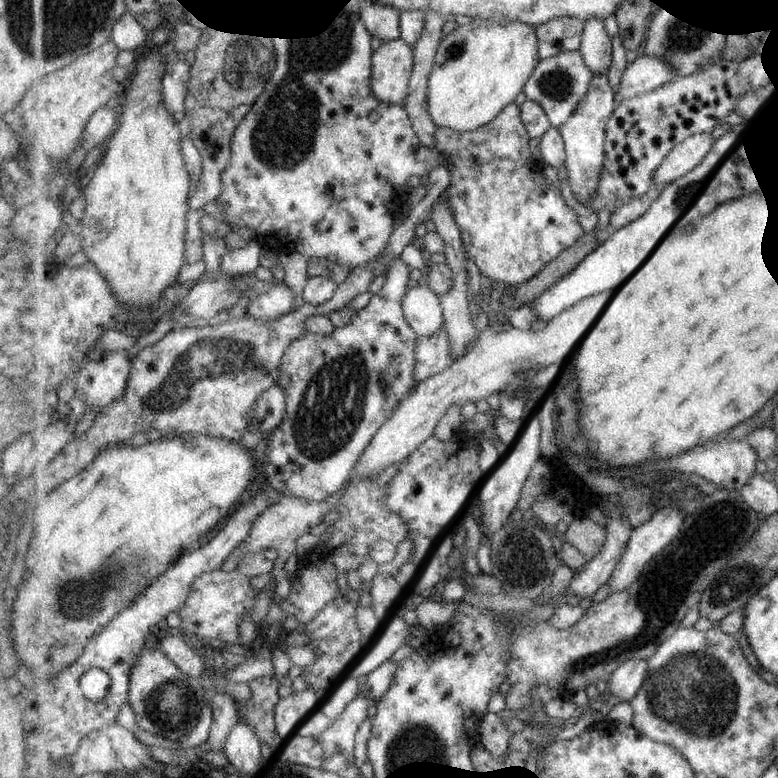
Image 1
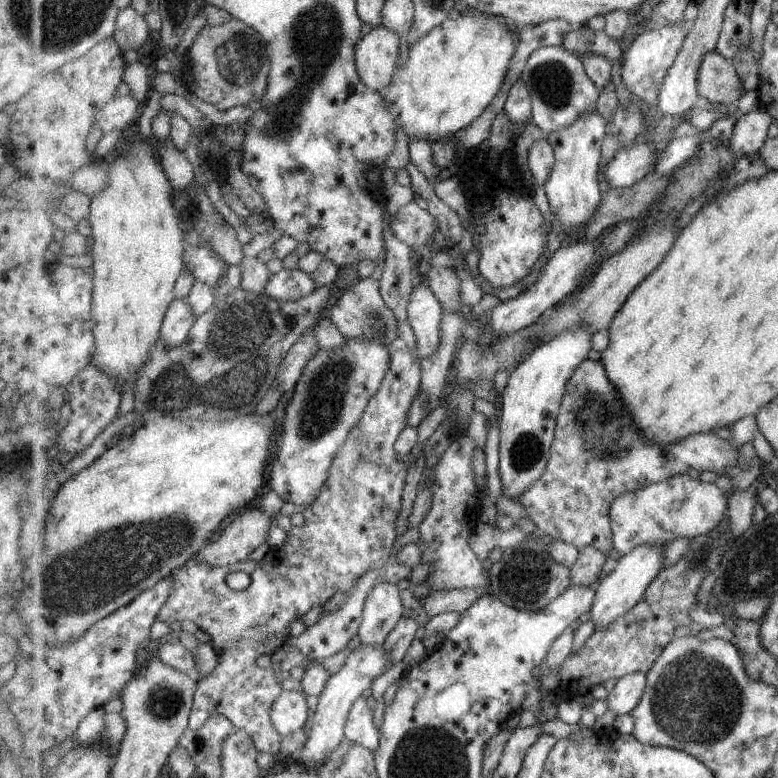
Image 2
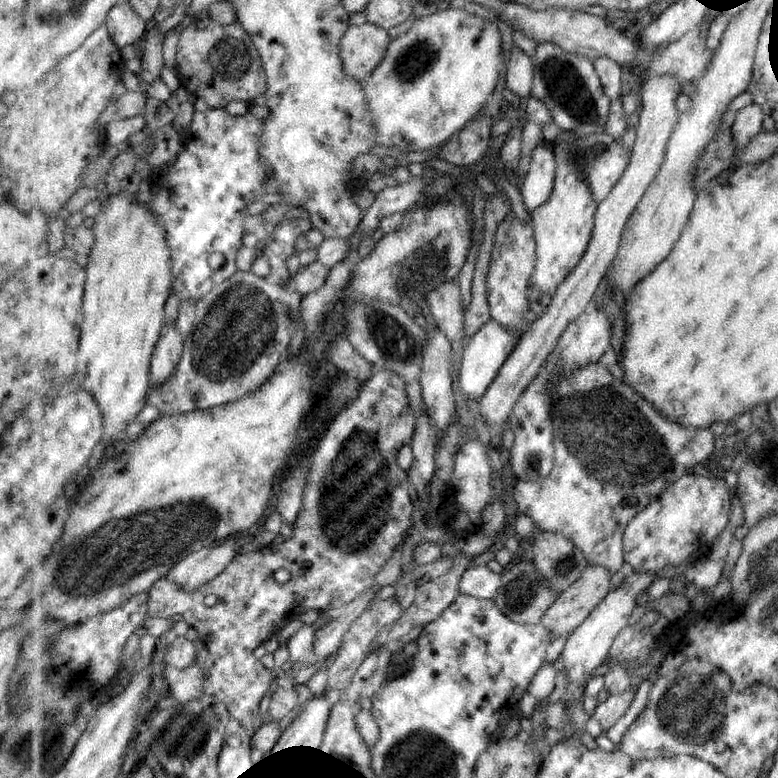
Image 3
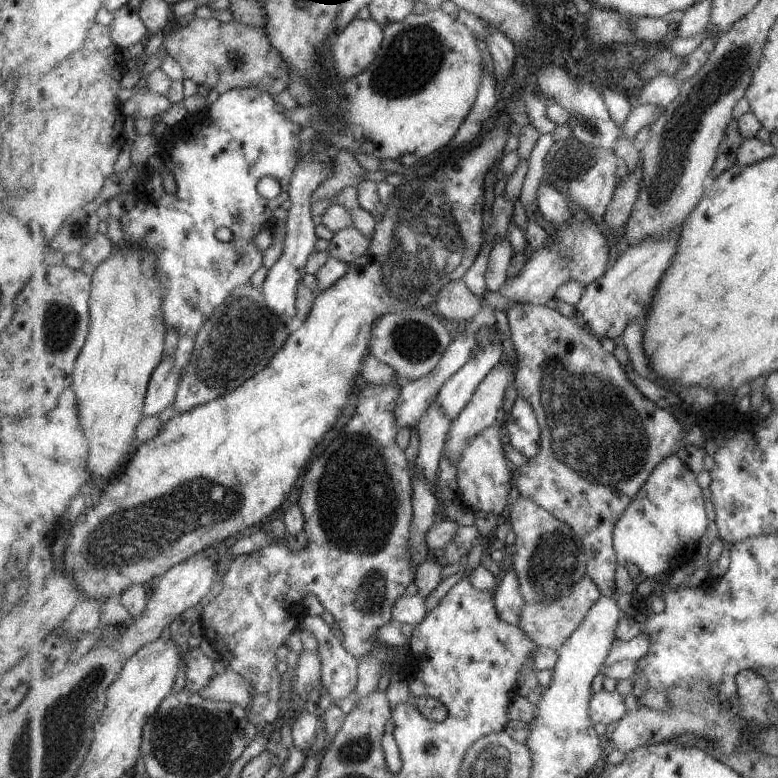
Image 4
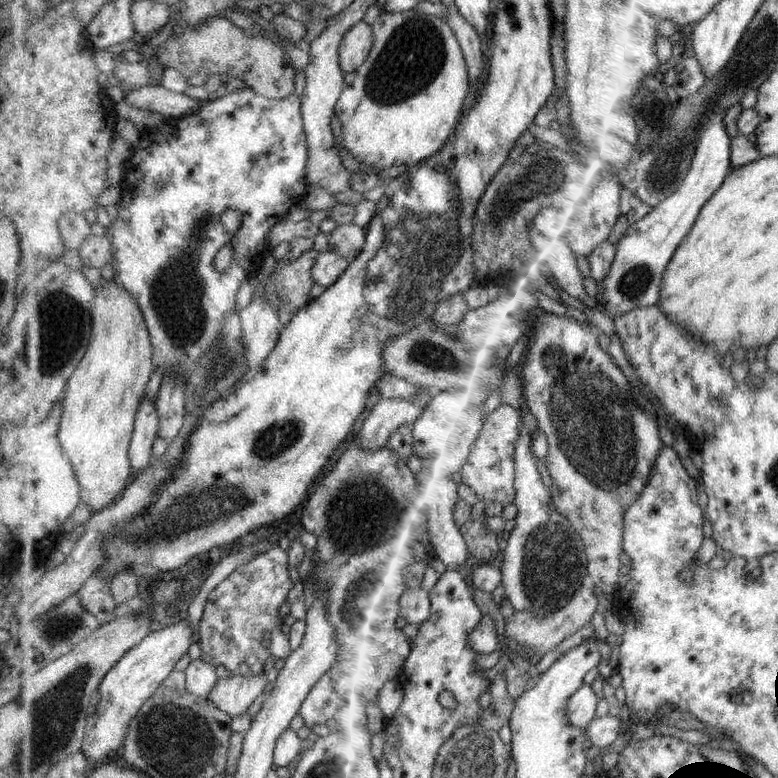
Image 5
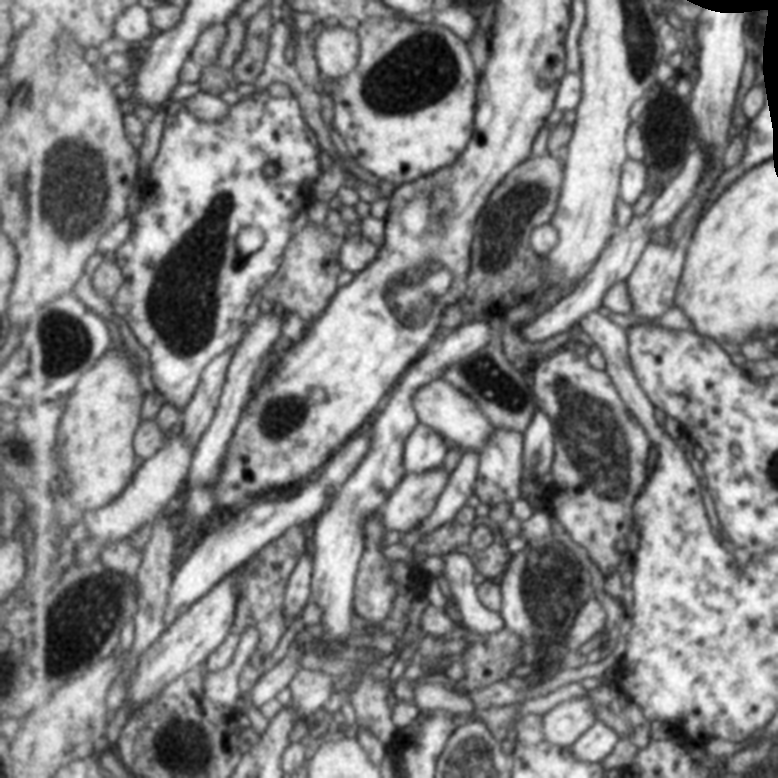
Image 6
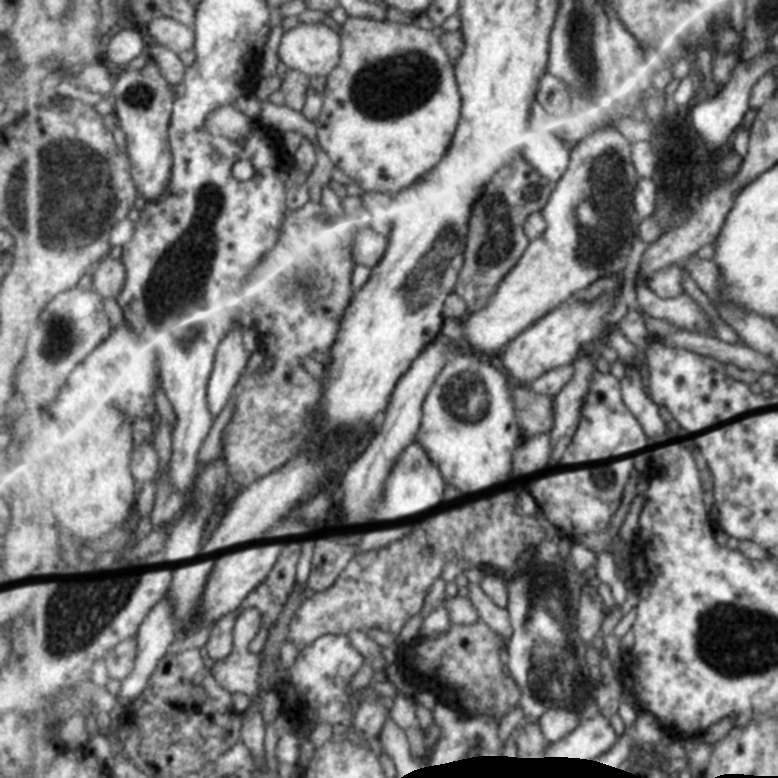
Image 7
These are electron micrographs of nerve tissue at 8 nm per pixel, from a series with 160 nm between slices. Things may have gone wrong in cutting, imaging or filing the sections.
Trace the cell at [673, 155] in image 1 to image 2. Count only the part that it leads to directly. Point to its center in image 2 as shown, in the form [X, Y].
[631, 164]

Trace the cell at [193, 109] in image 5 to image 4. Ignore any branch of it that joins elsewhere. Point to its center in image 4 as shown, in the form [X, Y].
[146, 104]

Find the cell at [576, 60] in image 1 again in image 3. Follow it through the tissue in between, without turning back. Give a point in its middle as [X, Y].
[573, 88]

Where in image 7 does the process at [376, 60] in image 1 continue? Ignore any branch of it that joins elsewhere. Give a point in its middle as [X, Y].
[315, 49]

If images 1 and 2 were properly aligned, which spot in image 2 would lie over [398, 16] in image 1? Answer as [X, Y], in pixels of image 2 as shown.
[392, 11]

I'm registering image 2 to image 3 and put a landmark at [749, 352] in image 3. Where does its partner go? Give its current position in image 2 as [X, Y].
[747, 344]

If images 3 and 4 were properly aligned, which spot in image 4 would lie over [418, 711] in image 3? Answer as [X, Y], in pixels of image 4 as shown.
[428, 716]

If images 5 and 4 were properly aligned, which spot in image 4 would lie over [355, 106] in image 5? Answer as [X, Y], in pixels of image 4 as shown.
[350, 103]

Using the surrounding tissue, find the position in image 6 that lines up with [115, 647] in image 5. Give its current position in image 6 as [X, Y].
[127, 647]

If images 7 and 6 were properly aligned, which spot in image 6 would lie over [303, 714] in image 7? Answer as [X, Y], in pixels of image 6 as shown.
[299, 735]

